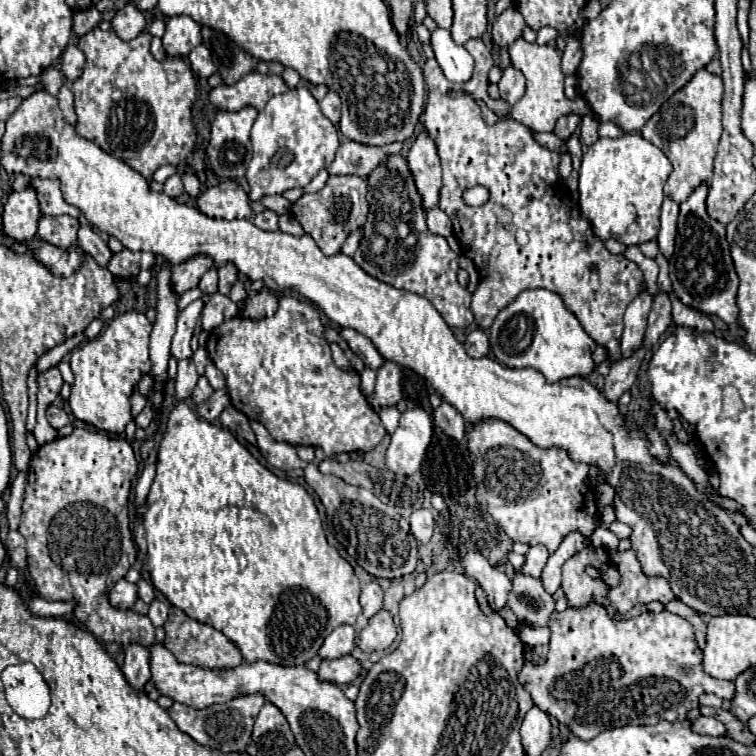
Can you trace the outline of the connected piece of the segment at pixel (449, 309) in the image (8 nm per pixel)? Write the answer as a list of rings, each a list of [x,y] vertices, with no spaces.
[[[388,155],[382,163],[370,171],[368,179],[368,221],[362,227],[362,241],[354,253],[354,261],[378,281],[384,281],[396,289],[406,289],[424,295],[442,315],[450,327],[468,327],[474,323],[470,311],[472,293],[460,287],[456,281],[458,255],[448,247],[446,239],[434,235],[426,227],[426,211],[422,197],[410,175],[406,157]]]

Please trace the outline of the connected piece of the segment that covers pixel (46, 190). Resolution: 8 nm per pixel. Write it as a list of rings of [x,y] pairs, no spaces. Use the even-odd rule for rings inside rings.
[[[32,179],[32,187],[36,187],[36,191],[38,191],[40,209],[44,215],[64,215],[64,213],[68,213],[72,217],[80,215],[80,209],[76,209],[64,201],[58,179]]]

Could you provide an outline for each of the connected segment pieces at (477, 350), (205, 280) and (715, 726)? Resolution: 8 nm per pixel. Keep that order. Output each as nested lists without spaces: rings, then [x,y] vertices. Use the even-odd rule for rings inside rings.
[[[474,329],[468,337],[466,337],[466,343],[464,343],[464,349],[470,357],[484,357],[490,353],[490,343],[488,343],[488,337],[482,329]]]
[[[208,269],[204,273],[204,277],[200,279],[200,291],[206,293],[206,295],[214,295],[218,291],[218,275],[216,275],[216,269]]]
[[[698,717],[694,721],[694,727],[692,727],[696,733],[700,735],[712,735],[712,737],[718,737],[718,735],[724,735],[726,733],[726,727],[724,723],[720,723],[718,719],[714,717]]]

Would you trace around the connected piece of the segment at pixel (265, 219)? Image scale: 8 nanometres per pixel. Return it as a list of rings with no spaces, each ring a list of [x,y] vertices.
[[[266,209],[254,217],[254,225],[264,231],[276,231],[278,229],[278,215],[274,211]]]

